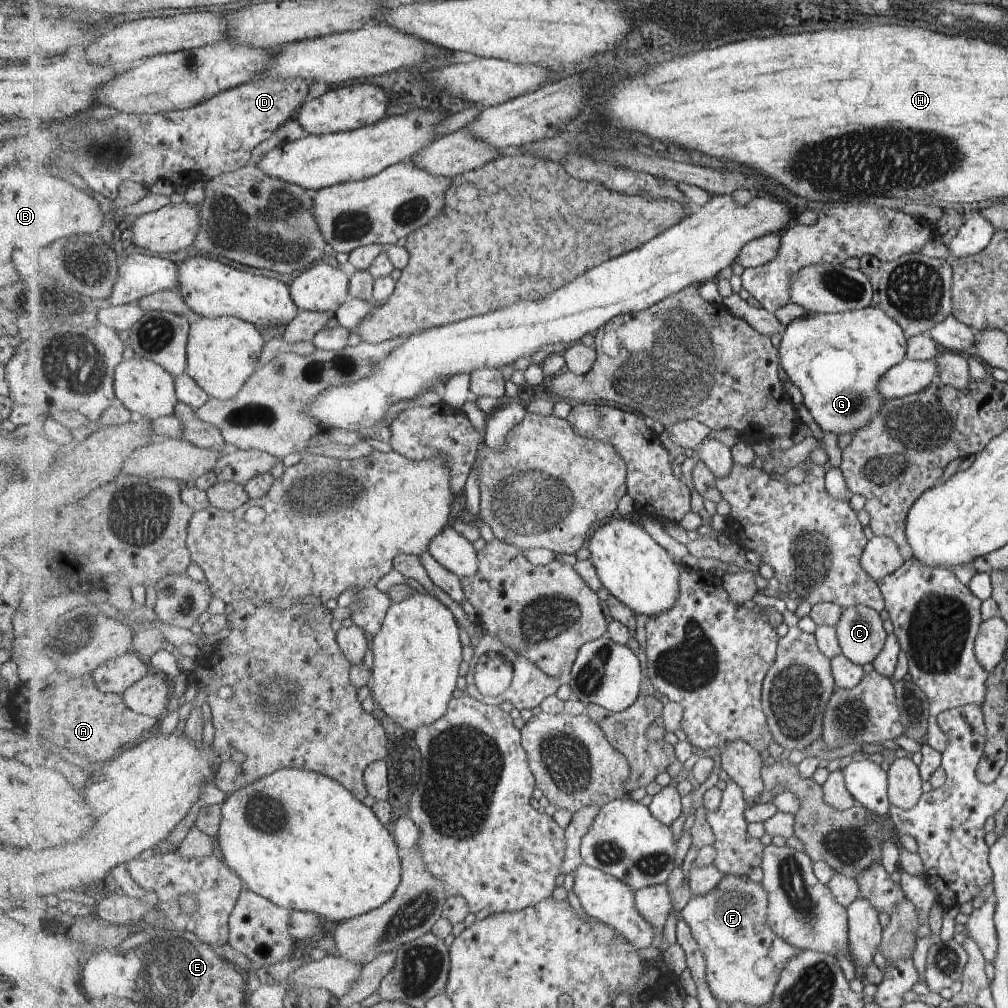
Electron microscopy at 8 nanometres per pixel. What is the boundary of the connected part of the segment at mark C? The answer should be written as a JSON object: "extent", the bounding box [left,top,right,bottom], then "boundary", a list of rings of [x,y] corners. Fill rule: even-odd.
{"extent":[836,606,885,666],"boundary":[[[853,606],[853,608],[845,608],[843,616],[836,629],[838,630],[839,644],[843,649],[843,653],[849,660],[853,660],[855,664],[863,666],[873,662],[873,658],[884,646],[885,630],[881,628],[881,620],[877,616],[877,611],[869,606]]]}

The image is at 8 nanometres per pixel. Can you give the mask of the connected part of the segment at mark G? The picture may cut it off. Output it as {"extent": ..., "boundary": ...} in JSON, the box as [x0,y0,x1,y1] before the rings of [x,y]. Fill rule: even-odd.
{"extent":[779,307,907,433],"boundary":[[[867,307],[845,313],[810,313],[786,327],[779,348],[781,364],[788,378],[803,396],[803,403],[824,432],[854,433],[867,426],[883,404],[877,384],[892,366],[904,360],[907,339],[899,325],[877,308]]]}

